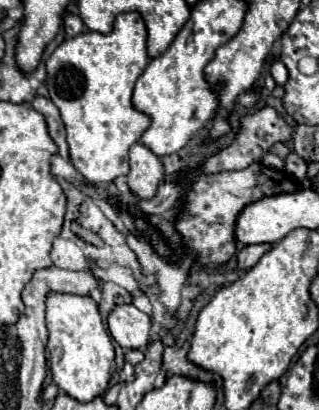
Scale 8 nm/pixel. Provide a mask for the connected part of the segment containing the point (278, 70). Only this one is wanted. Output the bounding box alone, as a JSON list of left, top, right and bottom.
[271,59,287,87]

